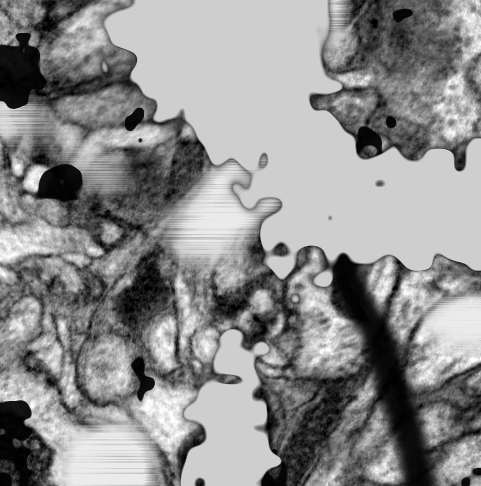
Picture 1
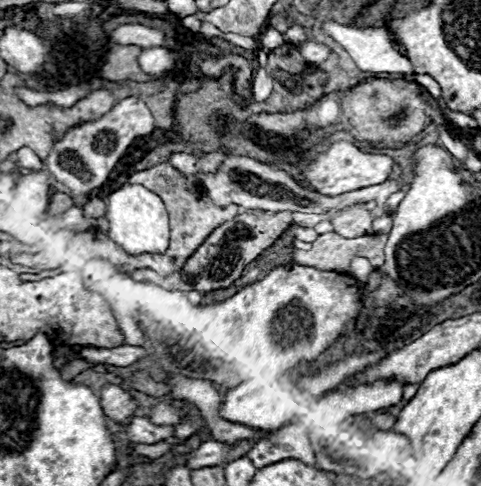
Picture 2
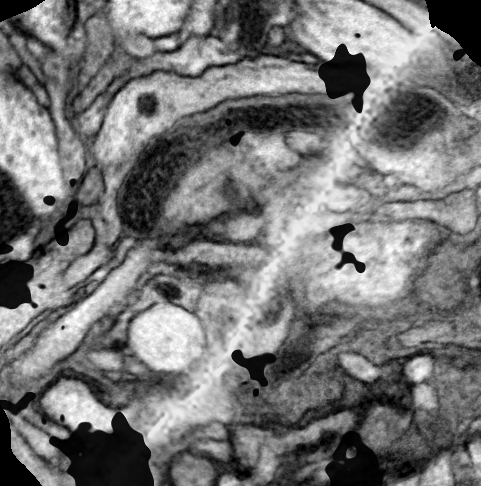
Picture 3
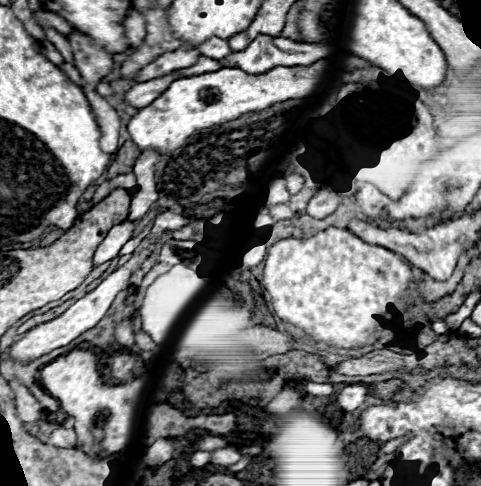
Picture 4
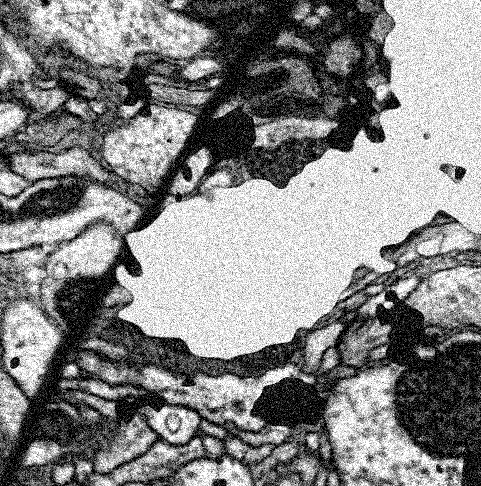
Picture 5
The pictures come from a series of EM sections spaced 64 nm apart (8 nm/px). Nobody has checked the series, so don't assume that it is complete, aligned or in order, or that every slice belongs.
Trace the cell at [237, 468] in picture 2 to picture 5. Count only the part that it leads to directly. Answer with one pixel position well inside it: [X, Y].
[214, 450]

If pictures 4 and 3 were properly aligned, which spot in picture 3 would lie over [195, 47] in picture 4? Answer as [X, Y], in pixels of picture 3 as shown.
[127, 51]

